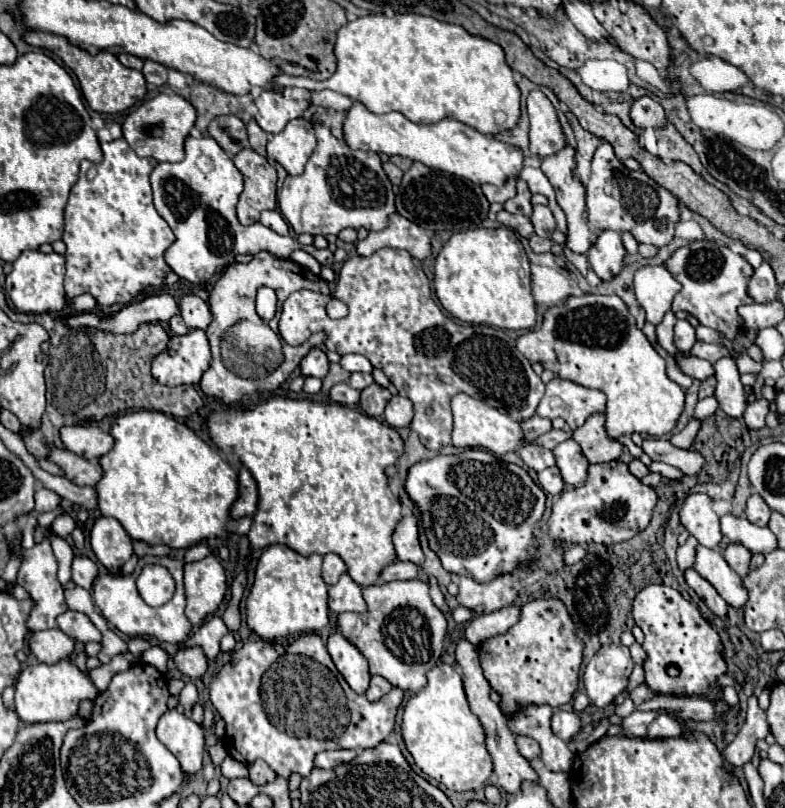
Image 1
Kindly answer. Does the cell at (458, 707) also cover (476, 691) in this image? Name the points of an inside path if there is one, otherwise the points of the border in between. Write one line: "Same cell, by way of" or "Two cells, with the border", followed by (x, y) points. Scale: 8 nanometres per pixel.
Two cells, with the border (456, 667), (462, 675), (469, 707), (481, 722), (485, 732), (485, 745), (493, 760), (493, 779)

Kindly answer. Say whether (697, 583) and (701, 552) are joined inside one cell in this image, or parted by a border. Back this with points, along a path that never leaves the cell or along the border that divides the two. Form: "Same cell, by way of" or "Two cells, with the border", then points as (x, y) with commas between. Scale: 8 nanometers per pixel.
Two cells, with the border (692, 568), (703, 579), (709, 581), (717, 590), (717, 593), (730, 606)

